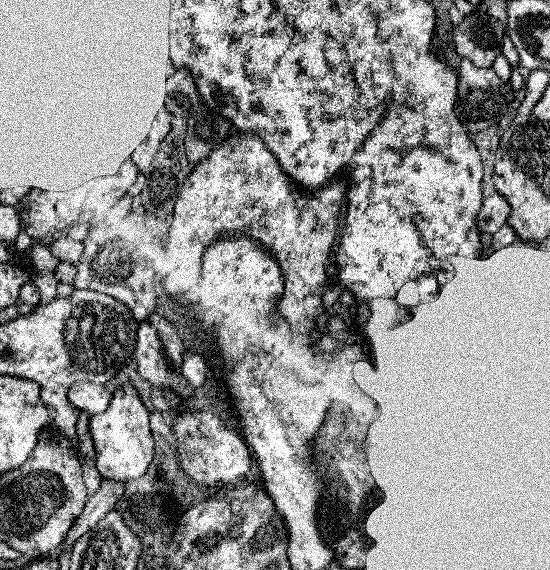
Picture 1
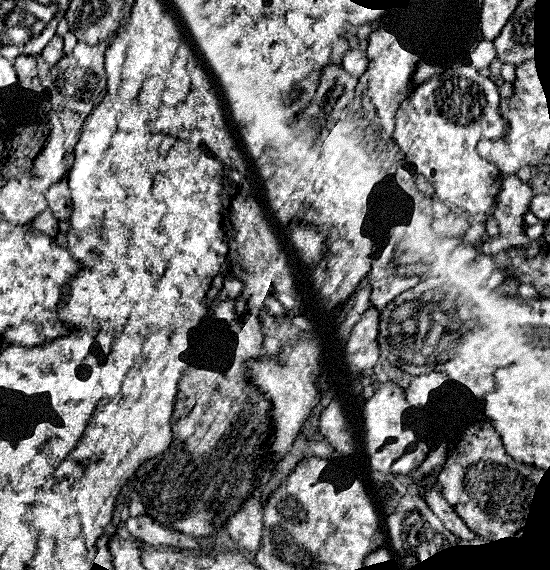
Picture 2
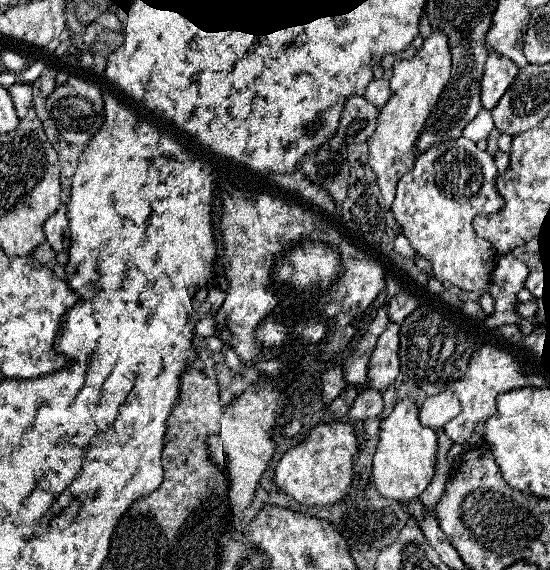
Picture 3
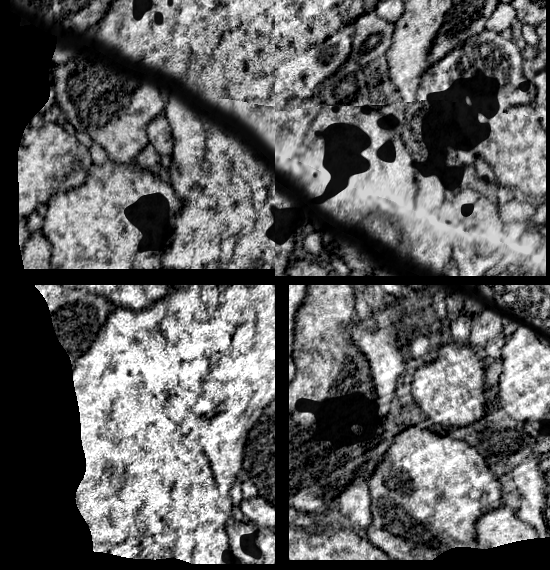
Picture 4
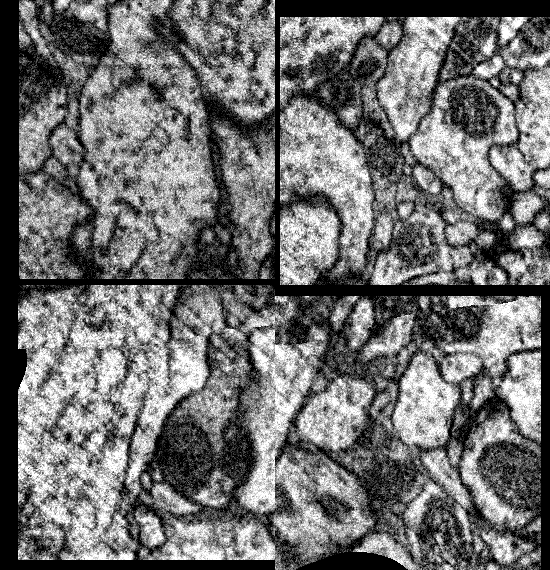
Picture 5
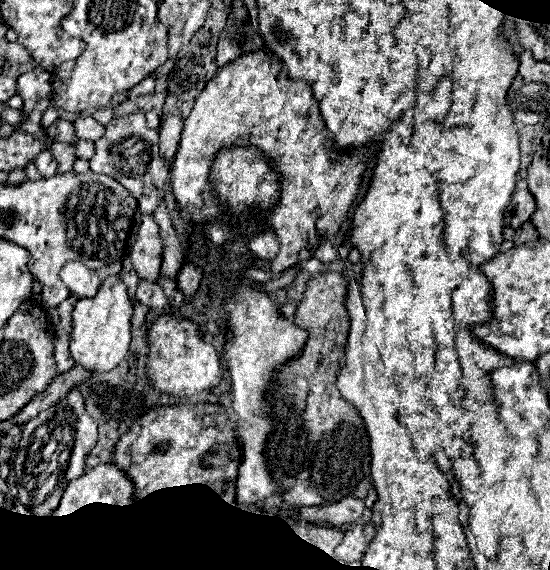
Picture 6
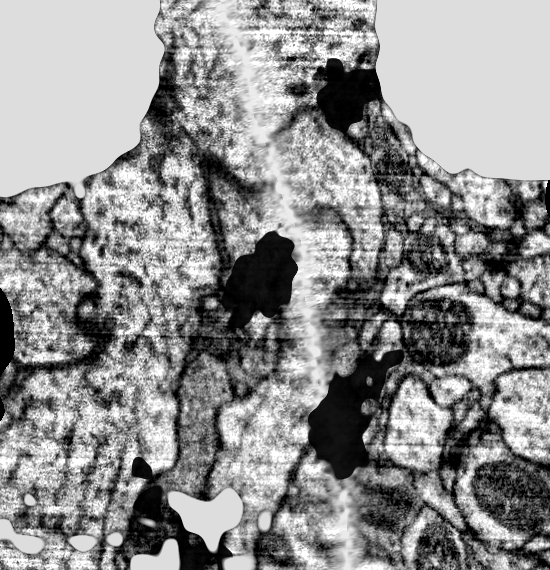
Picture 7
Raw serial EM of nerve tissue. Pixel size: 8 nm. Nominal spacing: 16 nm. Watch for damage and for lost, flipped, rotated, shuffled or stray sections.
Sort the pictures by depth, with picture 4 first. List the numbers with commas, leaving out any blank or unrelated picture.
4, 2, 3, 6, 1, 5, 7

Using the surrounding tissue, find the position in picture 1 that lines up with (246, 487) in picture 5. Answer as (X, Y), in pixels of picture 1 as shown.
(324, 547)

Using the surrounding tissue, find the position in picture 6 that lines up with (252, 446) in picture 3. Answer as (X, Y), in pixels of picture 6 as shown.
(248, 354)

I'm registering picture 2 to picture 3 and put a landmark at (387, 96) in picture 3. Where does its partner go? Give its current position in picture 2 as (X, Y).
(364, 65)

